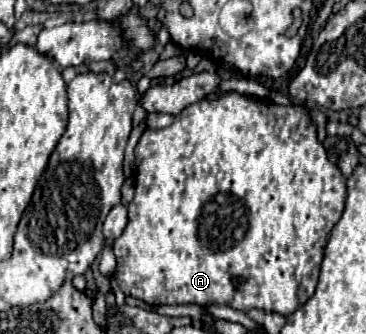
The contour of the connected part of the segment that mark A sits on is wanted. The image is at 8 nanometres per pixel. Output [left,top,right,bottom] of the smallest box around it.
[114,92,346,316]

